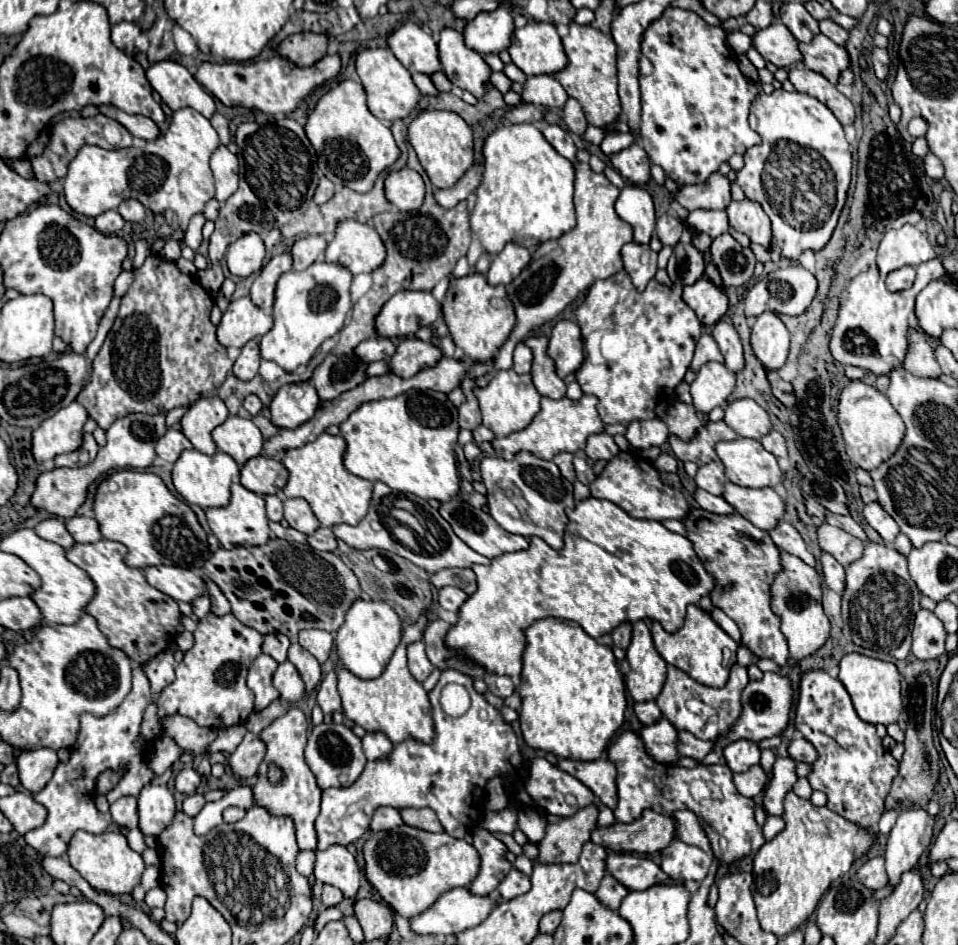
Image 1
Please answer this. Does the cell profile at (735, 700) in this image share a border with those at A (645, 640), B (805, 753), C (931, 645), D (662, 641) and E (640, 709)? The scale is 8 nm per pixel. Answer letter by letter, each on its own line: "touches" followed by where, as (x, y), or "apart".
A: touches (663, 683)
B: apart
C: apart
D: touches (699, 681)
E: touches (659, 707)

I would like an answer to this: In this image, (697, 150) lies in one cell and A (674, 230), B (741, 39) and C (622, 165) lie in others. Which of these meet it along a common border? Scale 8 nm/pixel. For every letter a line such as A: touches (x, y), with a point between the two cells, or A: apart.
A: apart
B: touches (728, 46)
C: touches (645, 151)

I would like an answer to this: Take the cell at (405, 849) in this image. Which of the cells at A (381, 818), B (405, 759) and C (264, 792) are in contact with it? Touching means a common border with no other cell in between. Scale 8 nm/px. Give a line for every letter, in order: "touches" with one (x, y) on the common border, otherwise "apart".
A: touches (388, 829)
B: touches (453, 836)
C: apart

